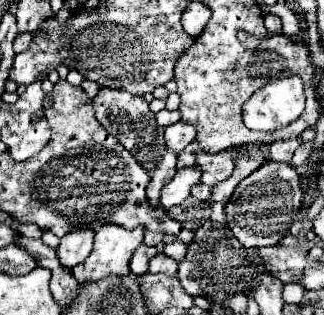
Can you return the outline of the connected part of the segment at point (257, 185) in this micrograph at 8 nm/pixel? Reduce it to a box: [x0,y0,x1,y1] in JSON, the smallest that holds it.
[226,161,302,247]

